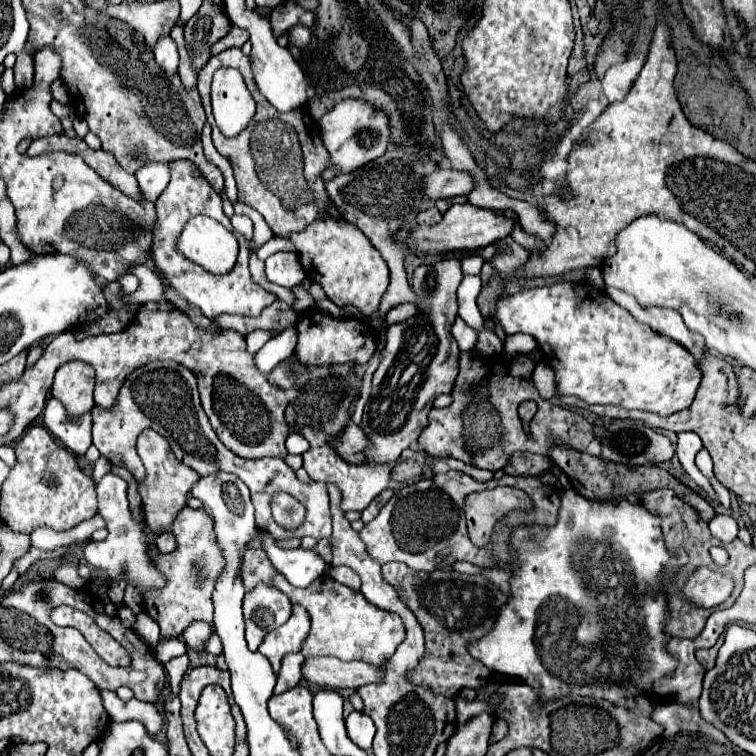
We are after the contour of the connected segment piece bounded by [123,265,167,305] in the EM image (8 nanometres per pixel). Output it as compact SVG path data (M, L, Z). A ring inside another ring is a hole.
M137 265L133 269L133 273L139 277L141 287L135 293L125 294L123 301L125 303L147 303L147 301L167 301L165 299L165 291L167 285L163 285L163 281L147 267L147 265Z

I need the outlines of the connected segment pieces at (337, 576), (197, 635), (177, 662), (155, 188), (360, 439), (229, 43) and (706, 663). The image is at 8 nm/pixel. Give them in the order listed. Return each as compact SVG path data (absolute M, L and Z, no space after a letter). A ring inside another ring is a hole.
M347 566L330 568L329 576L335 581L347 585L347 587L353 587L355 591L359 591L359 587L361 587L361 579L359 579L359 575Z
M197 621L197 623L191 623L185 631L183 631L183 641L189 649L197 651L197 653L205 653L205 647L207 647L207 641L211 637L213 629L209 623L203 623L203 621Z
M187 655L175 657L175 659L171 659L171 661L165 665L165 669L167 669L167 673L169 673L169 685L173 695L177 696L179 693L181 677L185 675L185 671L187 671L187 665L189 665L189 659L187 659Z
M149 161L141 169L135 171L141 191L151 201L157 201L157 197L163 193L163 189L169 183L169 175L171 175L169 163L165 163L165 161Z
M349 423L343 433L339 433L339 437L335 437L331 441L331 447L351 465L361 465L365 461L363 457L363 449L367 447L369 439L365 437L365 433L355 425Z
M233 27L223 39L219 39L213 47L211 47L211 55L219 55L221 51L225 49L231 49L231 47L243 47L243 43L249 39L249 33L245 29L239 29L239 27Z
M722 634L713 647L706 650L700 649L696 651L696 658L705 670L712 669L715 666L715 660L717 658L719 648L724 642L724 638L725 634Z

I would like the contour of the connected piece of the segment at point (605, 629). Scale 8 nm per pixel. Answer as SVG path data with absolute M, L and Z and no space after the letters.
M567 489L561 495L561 509L559 509L557 525L553 525L549 529L517 527L517 529L513 529L511 547L513 547L513 551L517 555L517 561L519 561L517 565L513 565L515 575L511 577L511 599L499 611L499 621L495 623L491 633L481 637L477 643L469 645L471 655L475 659L483 661L491 671L499 671L499 673L505 673L505 675L519 677L519 679L527 681L529 685L537 687L537 691L539 691L539 681L541 681L541 695L539 695L541 699L553 699L553 697L561 697L561 695L571 693L571 695L603 697L603 699L609 699L611 703L617 703L617 705L623 699L631 699L635 695L649 695L653 691L651 685L653 685L655 679L665 677L667 673L673 673L677 661L665 651L665 643L669 641L669 635L663 633L663 625L667 621L667 599L657 589L659 579L661 579L659 573L663 571L663 567L667 563L671 565L673 557L665 549L659 519L655 515L651 515L643 505L633 505L629 501L619 501L619 503L587 501L581 495L577 495L573 489Z

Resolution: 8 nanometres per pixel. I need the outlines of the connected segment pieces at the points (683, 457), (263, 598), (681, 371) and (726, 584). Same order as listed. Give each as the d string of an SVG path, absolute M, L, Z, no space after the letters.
M685 431L685 433L679 433L677 437L679 437L679 441L677 441L677 457L679 457L681 465L685 467L687 475L707 493L707 497L709 497L711 501L719 503L717 493L715 493L715 489L711 487L711 481L709 481L709 479L699 471L699 467L695 465L695 455L697 455L697 451L703 447L699 435L697 435L697 433L691 433L691 431Z
M257 585L253 591L245 593L243 615L249 649L257 651L257 647L263 643L263 637L281 627L291 617L291 613L291 601L275 587Z
M555 283L509 295L507 299L497 301L495 317L507 335L527 333L535 337L545 361L555 371L557 395L575 395L585 403L619 405L623 409L645 409L659 415L671 415L693 403L701 383L701 371L695 367L695 357L683 345L635 321L633 315L613 303L605 291L599 291L589 283Z
M699 567L691 573L681 593L683 593L683 599L691 601L691 605L717 607L723 601L727 601L731 591L733 591L731 577L707 567Z

